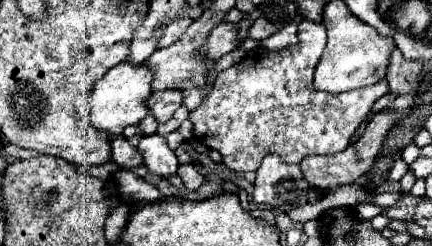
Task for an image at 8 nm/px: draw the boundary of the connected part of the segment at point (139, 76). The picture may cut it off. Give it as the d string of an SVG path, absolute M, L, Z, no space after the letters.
M120 63L112 67L102 79L96 81L92 93L88 95L88 101L86 101L88 117L84 121L108 135L122 135L124 127L136 125L140 119L148 115L146 99L152 93L150 83L152 83L152 71L146 69L144 65L132 67L130 63Z

